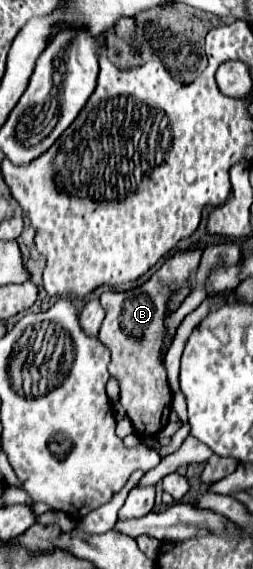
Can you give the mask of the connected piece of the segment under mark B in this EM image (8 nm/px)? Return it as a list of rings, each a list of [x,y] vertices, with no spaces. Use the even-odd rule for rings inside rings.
[[[185,250],[173,254],[165,264],[141,286],[127,292],[103,292],[101,306],[105,308],[105,320],[101,324],[99,340],[111,352],[109,376],[119,382],[119,404],[135,426],[139,438],[157,436],[167,424],[171,410],[171,390],[167,386],[165,364],[161,362],[161,344],[165,334],[165,302],[173,288],[183,286],[187,278],[197,270],[201,260],[199,250]]]

